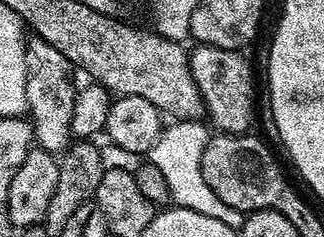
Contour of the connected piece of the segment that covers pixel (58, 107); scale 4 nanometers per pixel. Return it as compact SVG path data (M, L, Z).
M29 36L24 50L26 75L24 76L24 103L27 116L32 122L34 141L39 148L53 155L60 155L73 144L72 116L76 102L77 86L72 86L73 66L58 51L50 47L43 37Z

